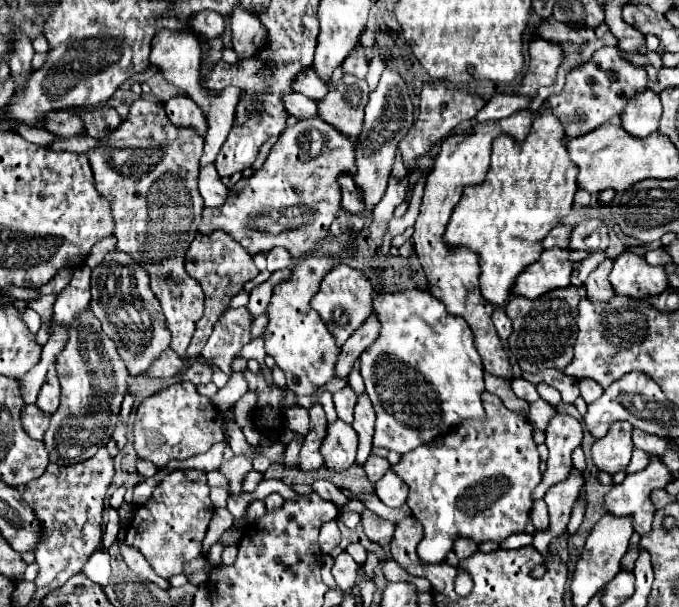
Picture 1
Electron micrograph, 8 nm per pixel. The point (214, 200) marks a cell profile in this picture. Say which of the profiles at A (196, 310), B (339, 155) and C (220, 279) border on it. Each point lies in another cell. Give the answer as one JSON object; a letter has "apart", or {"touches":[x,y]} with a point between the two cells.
{"A":{"touches":[198,187]},"B":{"touches":[222,203]},"C":"apart"}

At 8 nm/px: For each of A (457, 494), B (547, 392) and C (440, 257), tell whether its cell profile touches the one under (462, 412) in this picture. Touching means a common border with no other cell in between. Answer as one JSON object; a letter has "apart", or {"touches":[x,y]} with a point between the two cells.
{"A":{"touches":[453,426]},"B":"apart","C":{"touches":[466,324]}}

